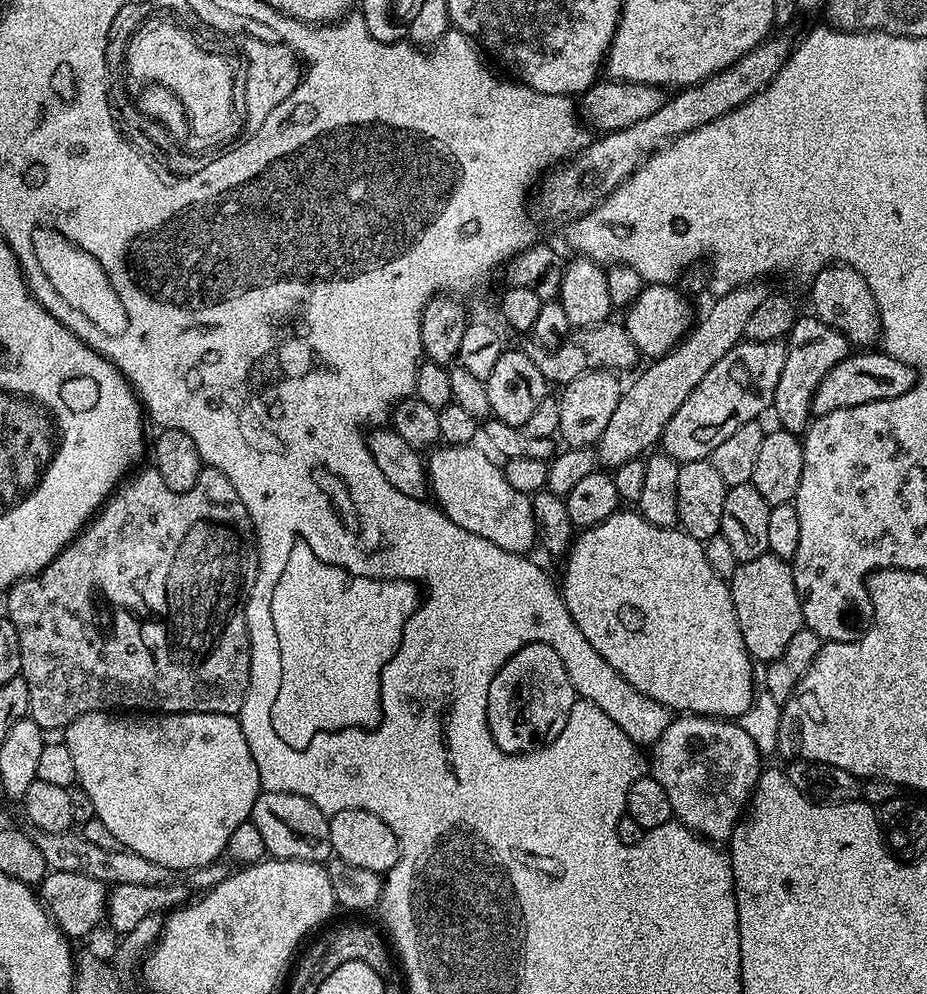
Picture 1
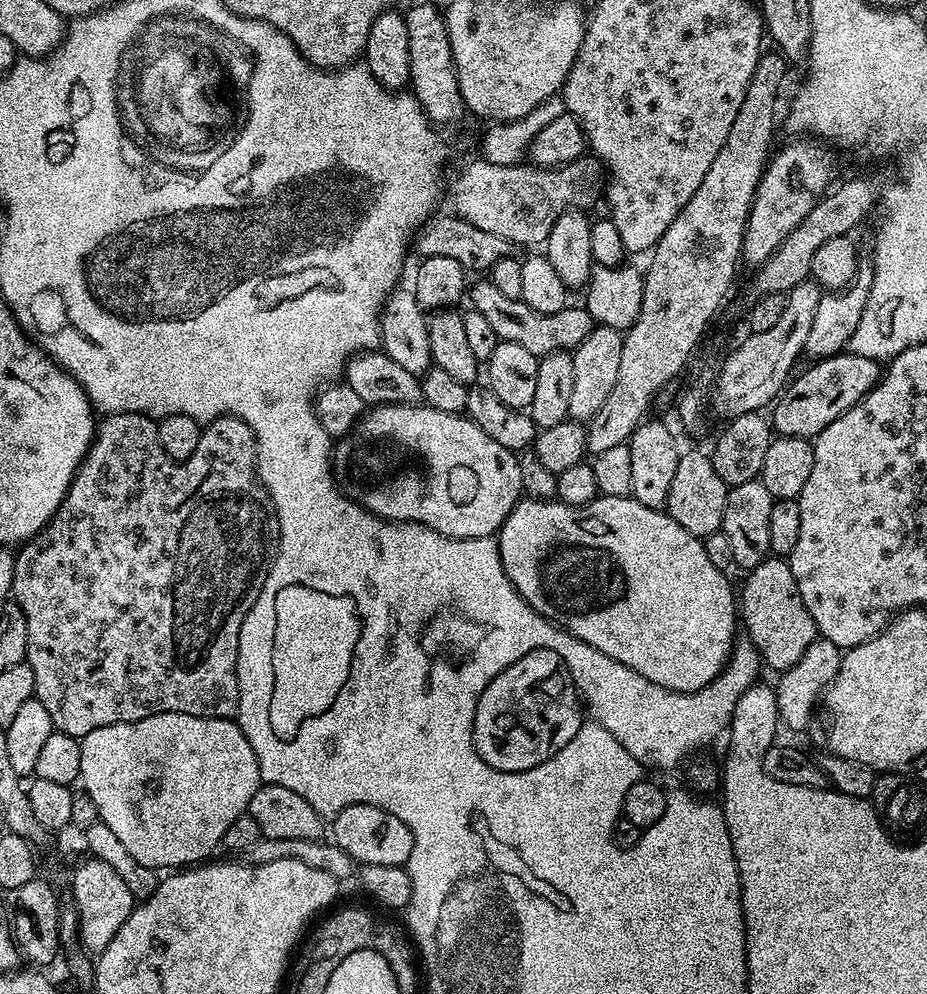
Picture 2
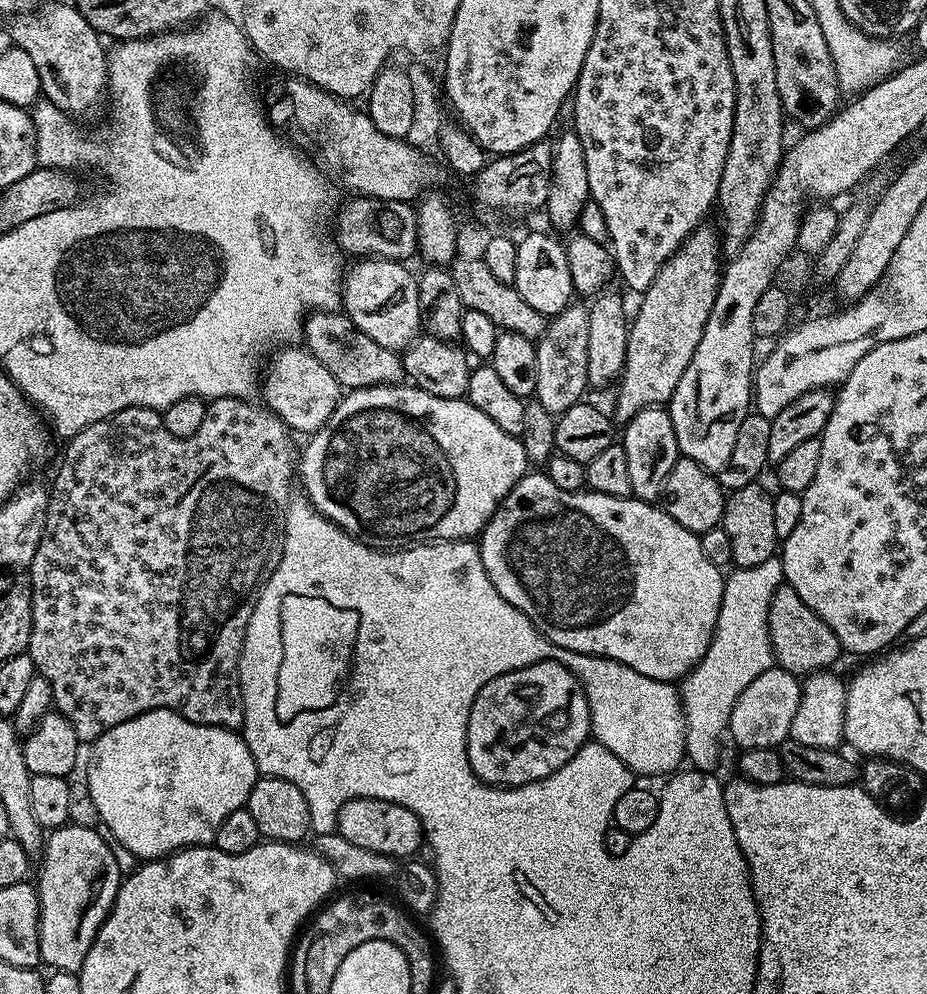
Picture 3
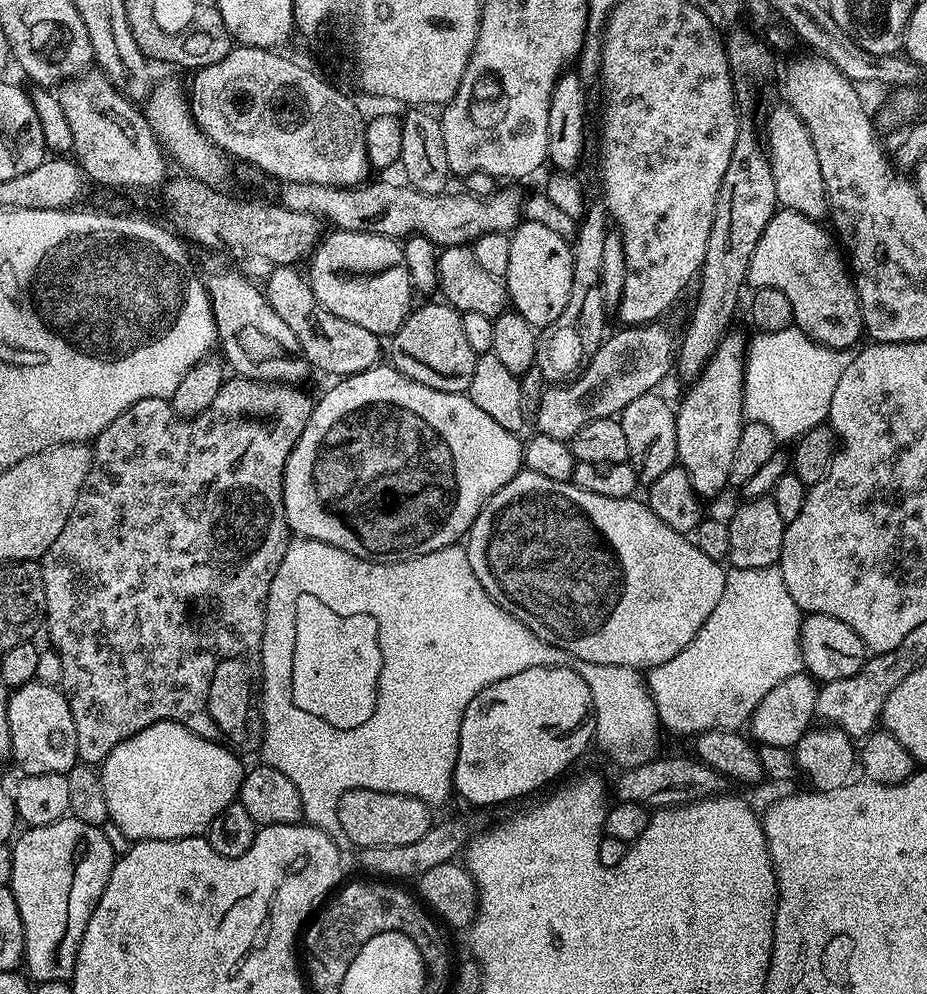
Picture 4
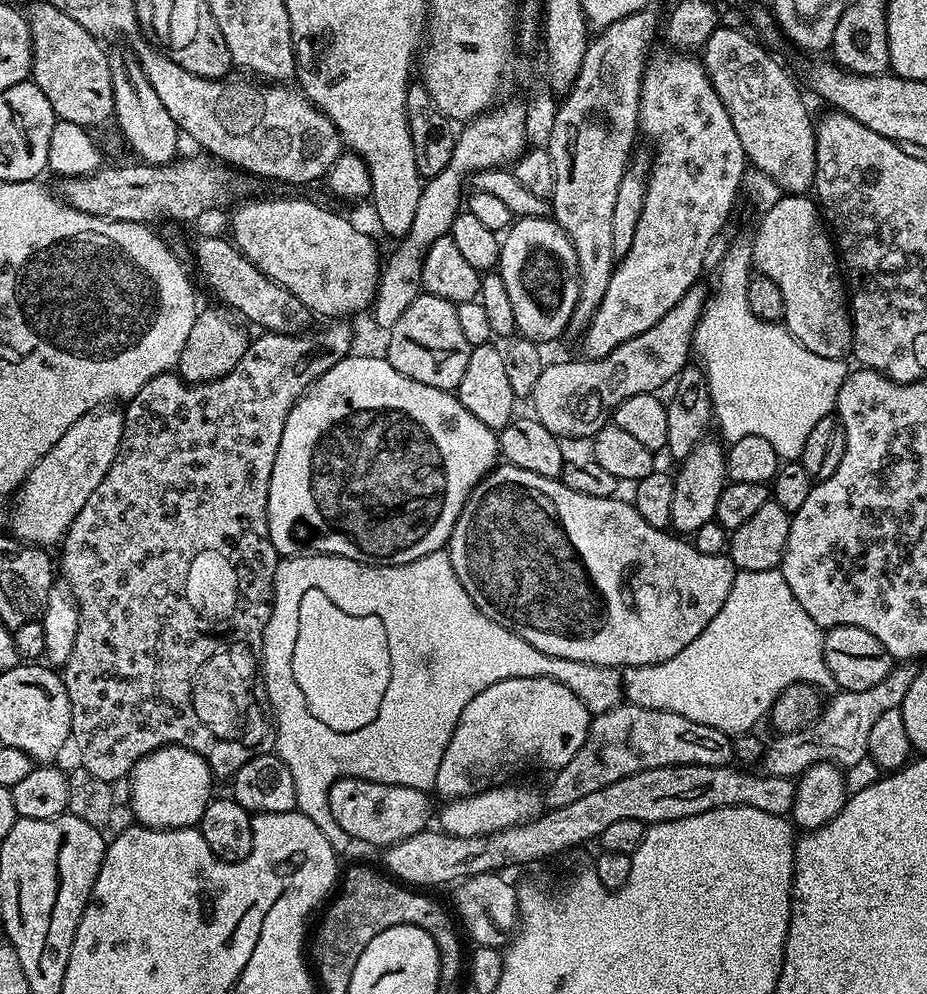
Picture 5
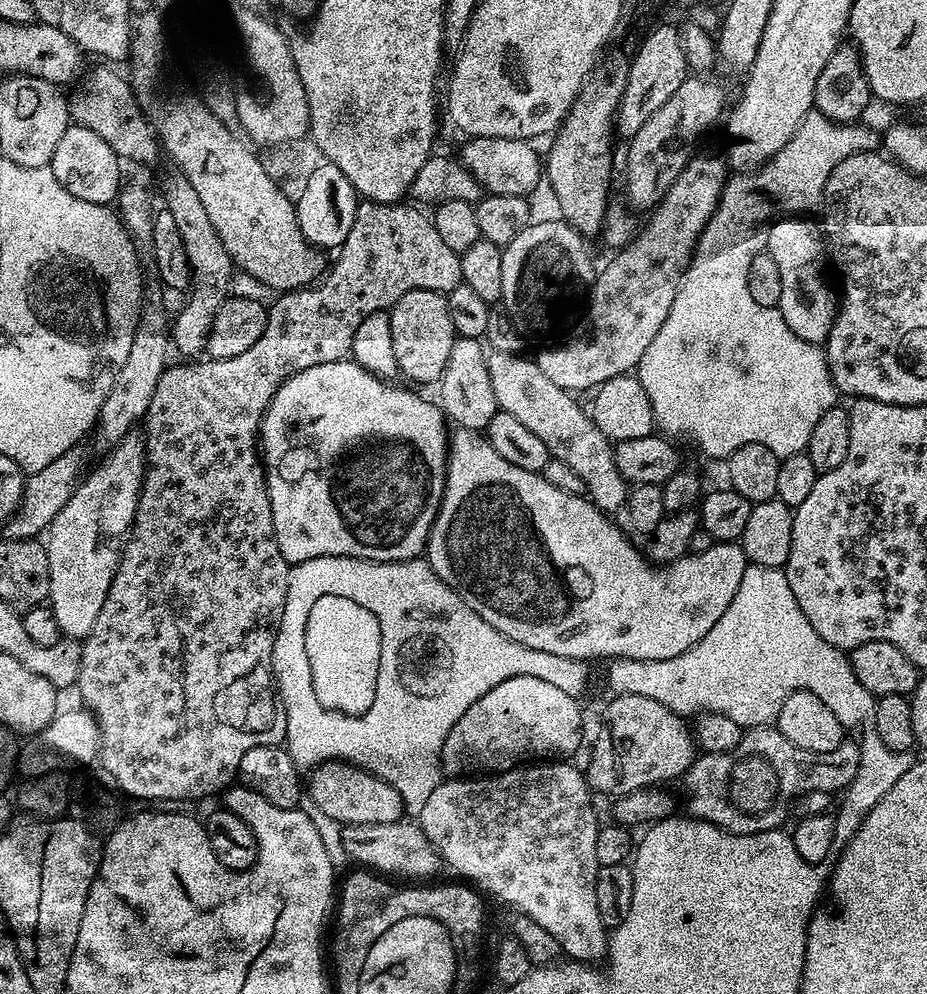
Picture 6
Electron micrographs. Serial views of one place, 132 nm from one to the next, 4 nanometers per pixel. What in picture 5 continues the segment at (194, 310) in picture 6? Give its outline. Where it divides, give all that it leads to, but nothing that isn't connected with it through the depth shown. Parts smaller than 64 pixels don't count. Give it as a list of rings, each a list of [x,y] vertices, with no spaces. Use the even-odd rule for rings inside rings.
[[[112,52],[110,56],[110,70],[114,82],[114,108],[116,115],[114,124],[120,127],[124,140],[137,152],[139,159],[145,164],[164,165],[177,159],[176,147],[182,141],[182,133],[176,127],[174,118],[170,118],[170,110],[162,106],[162,98],[154,86],[146,78],[140,68],[140,62],[135,55],[124,52]]]

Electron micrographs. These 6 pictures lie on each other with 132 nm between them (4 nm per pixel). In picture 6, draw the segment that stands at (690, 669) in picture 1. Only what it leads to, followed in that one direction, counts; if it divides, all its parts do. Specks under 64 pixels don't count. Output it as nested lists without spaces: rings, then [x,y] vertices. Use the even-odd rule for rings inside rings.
[[[456,428],[451,433],[450,443],[448,446],[448,477],[444,483],[444,497],[440,503],[440,509],[436,515],[436,521],[432,523],[432,529],[428,535],[428,547],[426,549],[426,559],[428,565],[434,570],[434,574],[438,574],[438,578],[442,582],[446,582],[450,587],[457,592],[462,598],[462,602],[466,602],[466,606],[470,606],[470,610],[474,610],[474,614],[478,614],[486,622],[490,622],[490,626],[494,626],[494,630],[498,630],[502,634],[506,634],[506,638],[514,638],[514,642],[518,642],[522,646],[530,646],[534,650],[546,650],[546,654],[562,654],[566,658],[574,658],[575,660],[587,660],[595,662],[603,656],[607,658],[634,658],[635,660],[665,660],[666,658],[674,658],[678,654],[682,654],[686,650],[690,650],[690,646],[694,646],[706,634],[706,630],[710,630],[710,626],[714,626],[714,622],[718,622],[718,618],[722,618],[722,614],[726,611],[726,606],[730,606],[730,601],[734,599],[734,593],[738,591],[738,586],[742,583],[742,574],[748,569],[749,562],[746,554],[740,549],[739,543],[736,542],[718,542],[714,546],[710,546],[710,550],[702,550],[694,552],[686,556],[679,556],[678,559],[670,561],[663,566],[653,562],[643,551],[640,552],[632,545],[632,540],[615,524],[611,515],[605,514],[592,503],[591,499],[584,496],[575,496],[574,494],[566,494],[566,490],[558,490],[558,486],[554,486],[548,481],[543,474],[539,472],[531,472],[530,470],[518,470],[518,466],[510,466],[510,462],[506,462],[506,458],[502,458],[498,454],[494,454],[494,446],[490,446],[487,435],[471,432],[469,428]]]

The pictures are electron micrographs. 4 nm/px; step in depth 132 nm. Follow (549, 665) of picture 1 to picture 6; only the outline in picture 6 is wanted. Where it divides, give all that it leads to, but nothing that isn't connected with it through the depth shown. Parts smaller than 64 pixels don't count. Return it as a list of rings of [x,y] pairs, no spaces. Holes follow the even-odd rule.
[[[515,676],[482,694],[446,734],[440,767],[448,778],[471,778],[481,774],[509,772],[525,762],[544,762],[549,758],[572,758],[584,736],[581,701],[558,690],[542,678]]]

